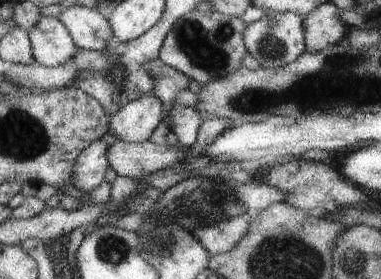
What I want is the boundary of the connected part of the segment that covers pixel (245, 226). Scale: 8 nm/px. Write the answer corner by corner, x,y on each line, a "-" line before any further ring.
246,212
216,225
198,227
191,233
209,250
210,256
215,256
230,251
248,233
252,219
251,213

